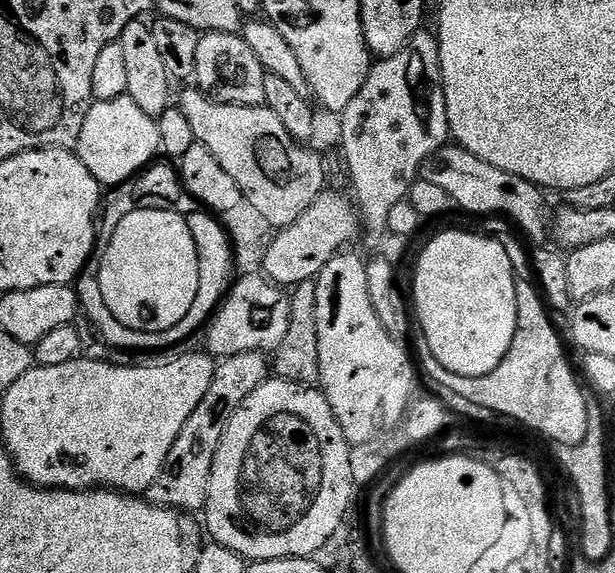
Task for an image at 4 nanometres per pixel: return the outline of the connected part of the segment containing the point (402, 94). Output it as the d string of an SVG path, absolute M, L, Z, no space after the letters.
M427 31L415 33L398 55L373 64L362 91L350 99L340 121L344 161L356 192L354 204L372 245L388 233L390 207L405 200L426 162L450 141L444 84L440 82L440 42Z

